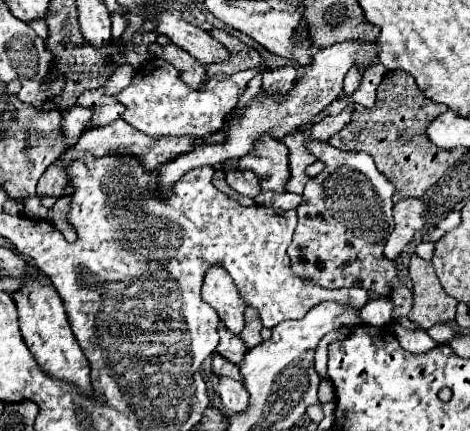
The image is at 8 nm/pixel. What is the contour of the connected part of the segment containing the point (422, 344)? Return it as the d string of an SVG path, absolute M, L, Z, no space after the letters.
M397 323L391 325L391 331L399 339L401 347L411 353L425 353L425 351L437 347L437 343L425 331L409 331Z

